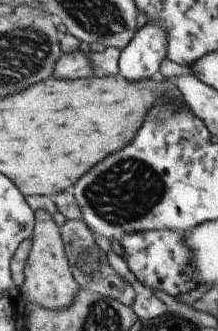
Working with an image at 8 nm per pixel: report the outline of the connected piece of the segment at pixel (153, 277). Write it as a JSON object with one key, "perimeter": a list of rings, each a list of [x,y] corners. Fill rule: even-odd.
{"perimeter":[[[154,230],[123,237],[120,244],[124,249],[124,260],[136,279],[148,289],[152,291],[152,288],[158,288],[177,298],[197,286],[193,280],[195,269],[189,264],[191,255],[183,242],[185,236],[173,231]]]}

